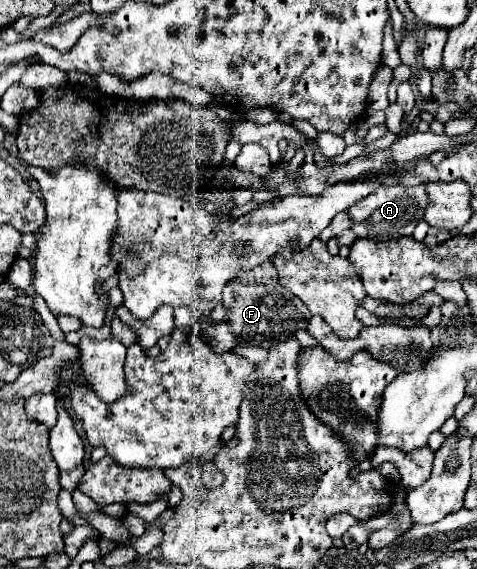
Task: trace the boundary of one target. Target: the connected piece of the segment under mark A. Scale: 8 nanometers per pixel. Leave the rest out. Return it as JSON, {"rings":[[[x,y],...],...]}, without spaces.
{"rings":[[[382,185],[376,189],[376,193],[368,195],[364,201],[352,205],[348,209],[348,215],[352,219],[352,231],[356,233],[358,239],[370,239],[370,241],[390,241],[396,237],[406,237],[412,235],[414,227],[422,219],[422,213],[428,205],[428,195],[426,195],[426,185],[414,185],[414,187],[404,187],[404,185]]]}

